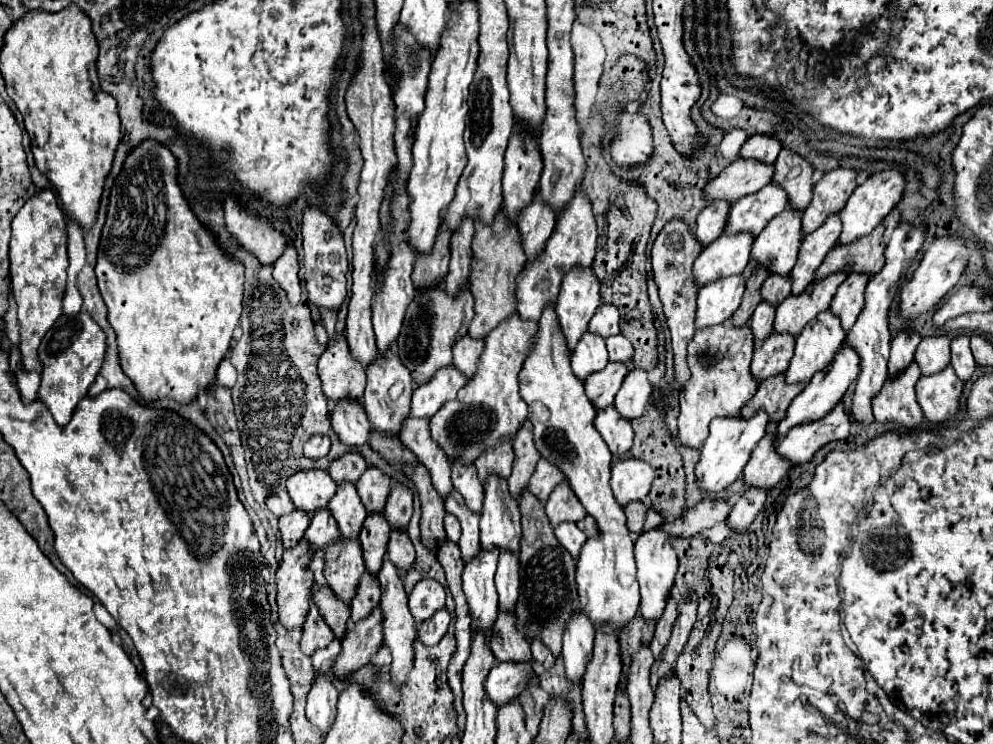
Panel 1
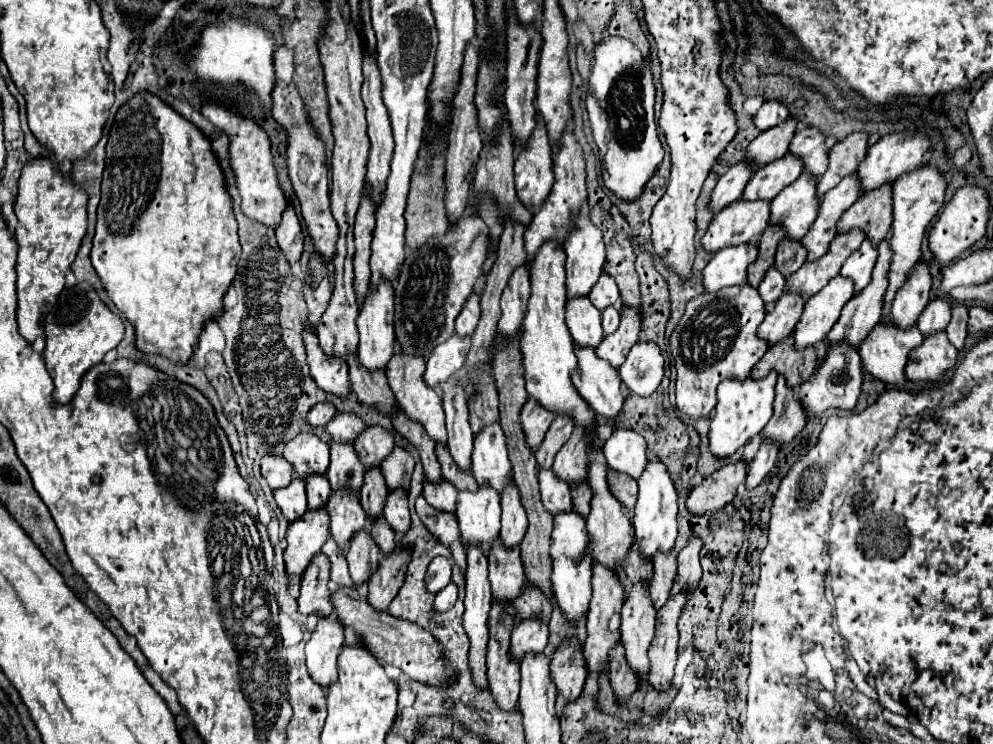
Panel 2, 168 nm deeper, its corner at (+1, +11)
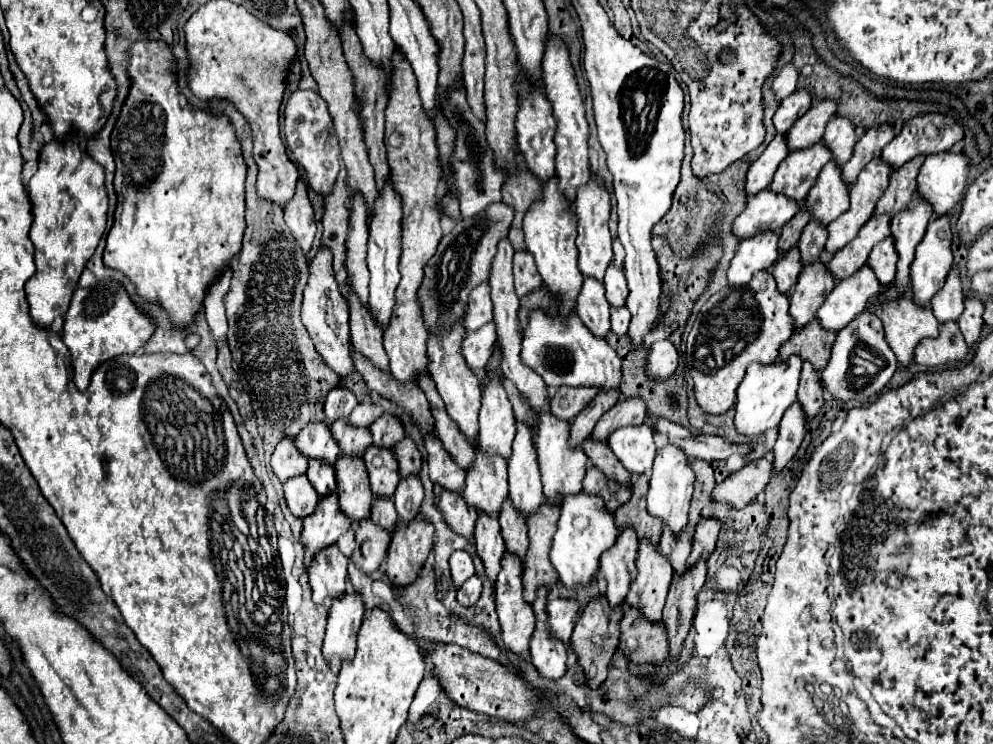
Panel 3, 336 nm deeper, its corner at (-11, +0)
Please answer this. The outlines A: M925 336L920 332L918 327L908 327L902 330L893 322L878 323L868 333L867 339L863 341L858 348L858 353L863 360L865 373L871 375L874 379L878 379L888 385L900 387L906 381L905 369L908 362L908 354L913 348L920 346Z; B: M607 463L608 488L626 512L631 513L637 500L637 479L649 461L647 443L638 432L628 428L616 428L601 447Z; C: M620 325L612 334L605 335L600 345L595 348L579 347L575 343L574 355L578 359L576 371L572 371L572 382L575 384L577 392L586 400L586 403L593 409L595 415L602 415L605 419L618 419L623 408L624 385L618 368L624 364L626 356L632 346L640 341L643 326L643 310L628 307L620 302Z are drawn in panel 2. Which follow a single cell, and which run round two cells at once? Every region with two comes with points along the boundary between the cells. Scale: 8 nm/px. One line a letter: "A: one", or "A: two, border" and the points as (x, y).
A: one
B: two, border (607, 467), (609, 466), (615, 471), (629, 474), (636, 479)
C: two, border (595, 349), (595, 353), (599, 357), (617, 368)

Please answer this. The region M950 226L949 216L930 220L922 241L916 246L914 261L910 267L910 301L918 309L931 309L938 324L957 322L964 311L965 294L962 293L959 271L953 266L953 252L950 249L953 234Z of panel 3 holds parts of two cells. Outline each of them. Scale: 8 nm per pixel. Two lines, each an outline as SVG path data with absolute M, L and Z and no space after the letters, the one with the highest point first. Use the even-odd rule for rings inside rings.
M949 216L935 221L930 220L922 241L916 246L914 261L910 267L908 295L910 295L910 301L918 309L930 309L932 298L935 298L935 295L942 290L947 283L948 273L954 268L953 252L950 249L953 243L953 234L950 226Z
M957 268L948 273L945 283L939 294L932 298L930 309L938 324L957 322L964 311L965 294L962 293L962 282Z

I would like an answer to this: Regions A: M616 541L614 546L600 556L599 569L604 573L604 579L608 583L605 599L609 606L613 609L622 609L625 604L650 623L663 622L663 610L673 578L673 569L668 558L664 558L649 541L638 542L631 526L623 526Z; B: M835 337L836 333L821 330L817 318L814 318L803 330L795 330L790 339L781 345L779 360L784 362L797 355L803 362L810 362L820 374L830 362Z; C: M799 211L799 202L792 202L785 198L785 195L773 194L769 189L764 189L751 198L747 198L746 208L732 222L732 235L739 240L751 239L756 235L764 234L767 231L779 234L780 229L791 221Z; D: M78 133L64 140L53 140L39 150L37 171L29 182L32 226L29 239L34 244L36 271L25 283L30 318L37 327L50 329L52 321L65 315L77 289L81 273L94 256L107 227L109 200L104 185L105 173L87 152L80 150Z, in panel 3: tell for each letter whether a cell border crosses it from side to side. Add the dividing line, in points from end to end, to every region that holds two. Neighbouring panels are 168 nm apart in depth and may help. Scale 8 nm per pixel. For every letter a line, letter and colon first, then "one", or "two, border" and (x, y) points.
A: two, border (639, 542), (635, 559), (636, 575), (630, 584), (630, 590), (624, 600), (625, 603)
B: one
C: one
D: one

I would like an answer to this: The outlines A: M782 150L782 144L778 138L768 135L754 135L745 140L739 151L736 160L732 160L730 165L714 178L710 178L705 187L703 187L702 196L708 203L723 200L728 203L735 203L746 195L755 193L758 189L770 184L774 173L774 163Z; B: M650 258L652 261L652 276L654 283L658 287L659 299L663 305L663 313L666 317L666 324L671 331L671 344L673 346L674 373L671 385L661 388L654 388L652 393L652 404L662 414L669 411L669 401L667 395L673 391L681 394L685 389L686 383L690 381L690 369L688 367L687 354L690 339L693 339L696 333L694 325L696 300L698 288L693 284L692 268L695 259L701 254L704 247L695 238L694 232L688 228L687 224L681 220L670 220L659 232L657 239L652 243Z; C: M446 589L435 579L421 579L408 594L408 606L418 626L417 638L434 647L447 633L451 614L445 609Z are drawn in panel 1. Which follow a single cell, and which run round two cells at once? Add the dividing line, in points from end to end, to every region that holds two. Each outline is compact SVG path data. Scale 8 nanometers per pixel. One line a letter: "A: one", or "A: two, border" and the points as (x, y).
A: two, border (738, 158), (752, 158), (773, 165)
B: one
C: two, border (444, 608), (437, 610), (429, 618), (417, 623)

